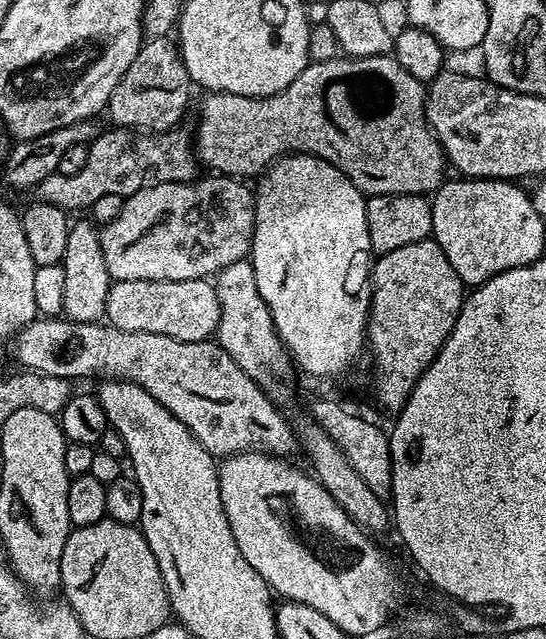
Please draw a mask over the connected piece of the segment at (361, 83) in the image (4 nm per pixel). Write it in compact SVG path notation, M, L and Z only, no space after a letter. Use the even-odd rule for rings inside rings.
M376 55L375 57L359 57L351 59L348 57L338 57L331 61L319 61L318 63L310 63L308 67L303 69L303 73L299 73L299 77L295 77L295 81L291 81L291 85L287 85L287 89L283 89L274 95L268 95L262 99L255 97L243 97L242 95L232 95L226 91L215 91L206 94L205 100L201 103L201 116L197 119L197 139L195 135L195 154L202 164L205 163L210 168L210 172L218 175L227 175L230 177L249 177L245 175L253 175L257 177L262 174L270 165L277 162L278 159L290 154L300 153L302 155L318 155L319 158L325 159L331 165L335 165L350 179L353 184L359 188L366 196L371 195L424 195L437 190L442 183L446 182L445 167L447 171L447 160L445 150L441 147L441 142L437 136L433 134L432 127L425 119L425 97L427 87L422 80L414 77L411 73L407 73L407 69L403 69L403 65L399 65L399 61L392 55Z

